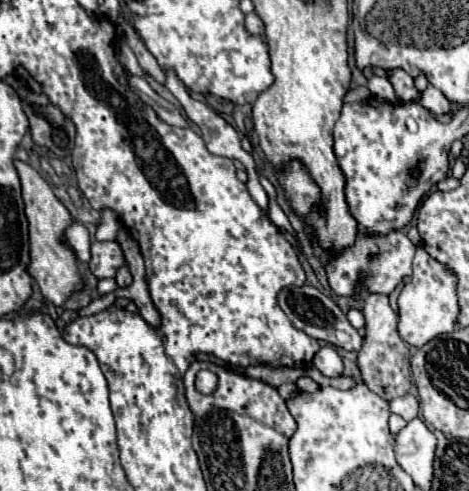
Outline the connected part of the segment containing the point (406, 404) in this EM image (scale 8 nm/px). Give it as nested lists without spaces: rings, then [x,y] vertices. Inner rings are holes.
[[[406,395],[406,397],[398,397],[394,401],[390,401],[390,411],[404,417],[406,421],[414,419],[418,415],[418,401],[414,395]]]

